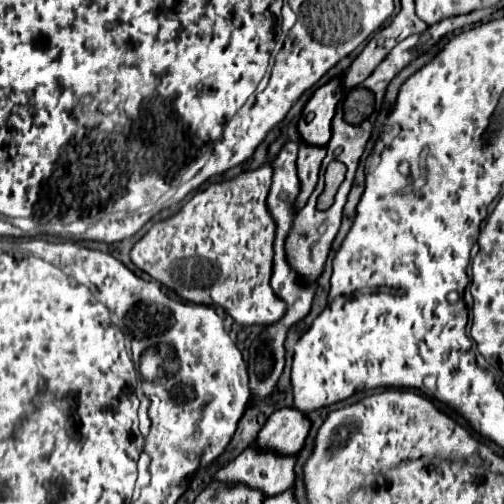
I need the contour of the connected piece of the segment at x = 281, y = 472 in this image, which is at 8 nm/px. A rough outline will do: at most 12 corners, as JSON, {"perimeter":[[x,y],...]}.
{"perimeter":[[247,448],[213,480],[267,498],[293,486],[293,456]]}

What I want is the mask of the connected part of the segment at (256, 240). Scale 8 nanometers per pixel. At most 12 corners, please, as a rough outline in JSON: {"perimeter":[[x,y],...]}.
{"perimeter":[[268,164],[195,194],[133,246],[189,302],[267,326]]}

